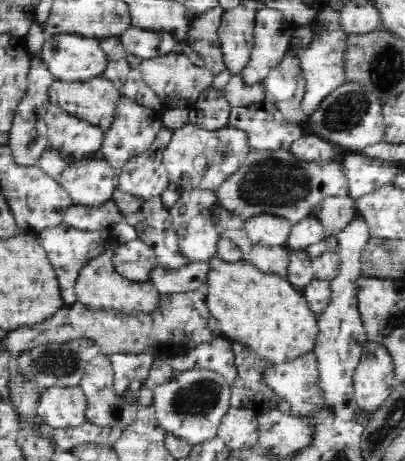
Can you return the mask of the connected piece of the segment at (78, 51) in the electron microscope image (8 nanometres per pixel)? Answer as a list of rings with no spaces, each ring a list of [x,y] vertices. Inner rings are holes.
[[[62,33],[48,38],[43,58],[57,81],[84,82],[104,74],[109,58],[98,39]]]

